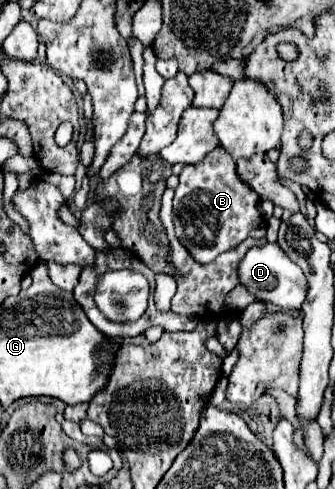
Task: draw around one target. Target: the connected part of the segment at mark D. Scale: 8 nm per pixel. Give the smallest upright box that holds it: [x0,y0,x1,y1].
[238,244,308,310]

